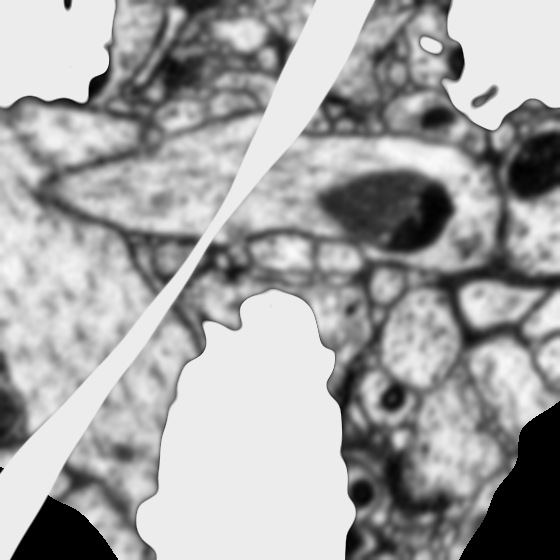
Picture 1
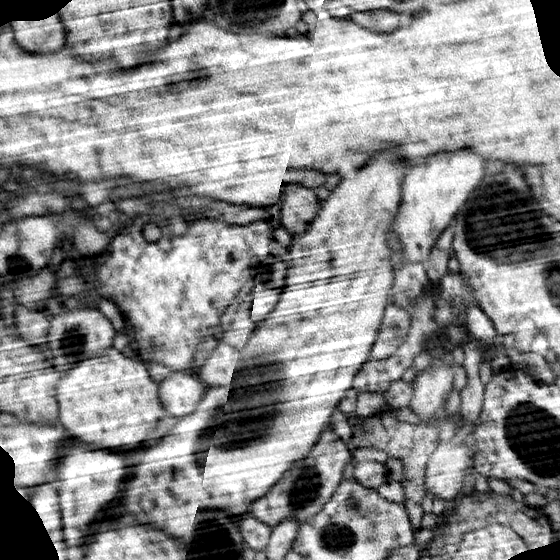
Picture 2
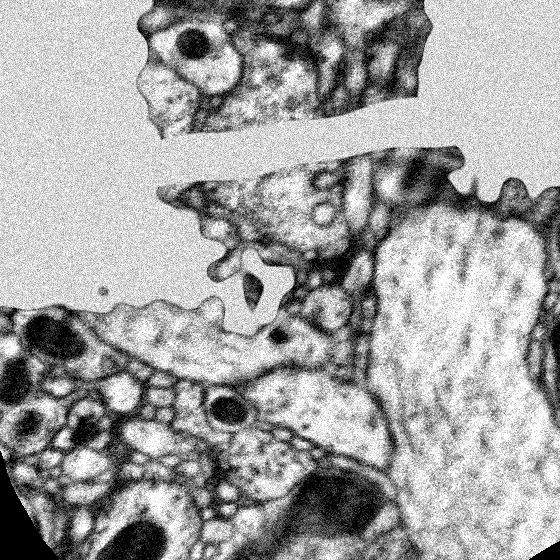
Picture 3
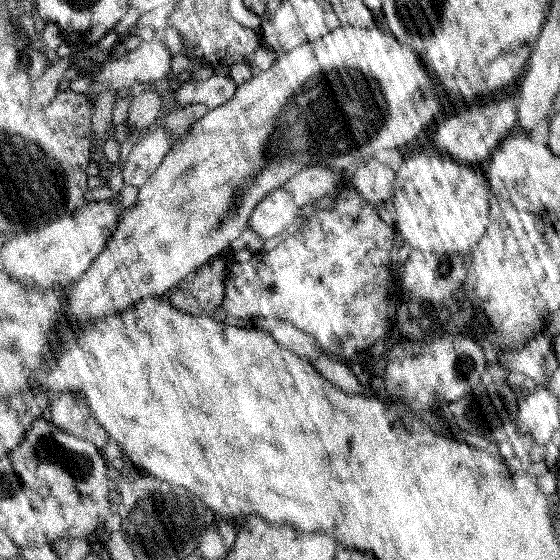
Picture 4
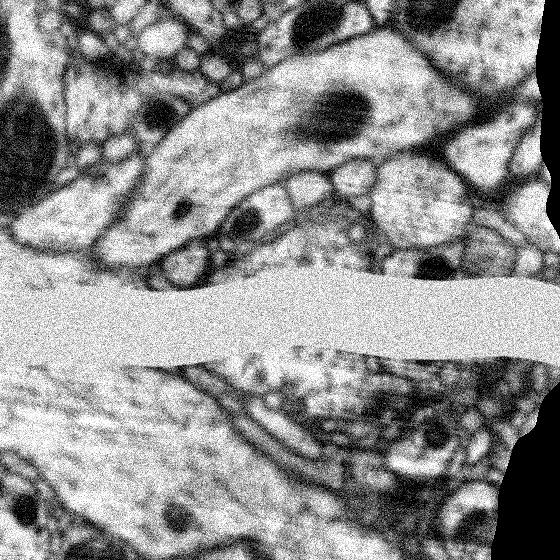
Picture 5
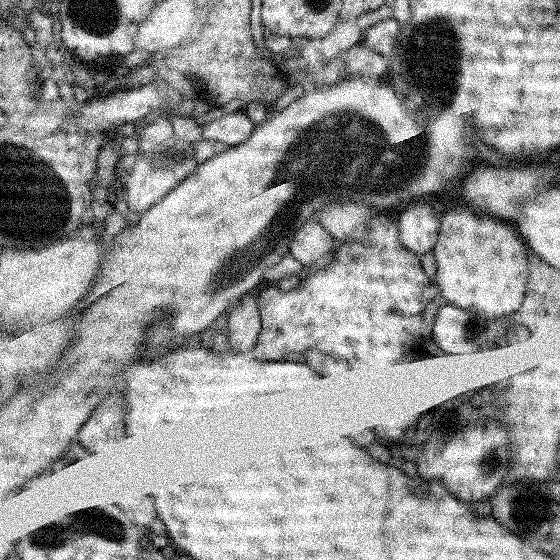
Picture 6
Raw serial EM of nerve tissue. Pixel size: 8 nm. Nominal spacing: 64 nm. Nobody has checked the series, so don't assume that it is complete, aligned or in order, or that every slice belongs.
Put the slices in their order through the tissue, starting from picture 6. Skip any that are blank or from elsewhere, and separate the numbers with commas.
6, 4, 1, 2, 5, 3

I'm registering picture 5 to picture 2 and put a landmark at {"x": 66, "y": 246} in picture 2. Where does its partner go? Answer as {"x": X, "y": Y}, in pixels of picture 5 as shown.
{"x": 377, "y": 435}

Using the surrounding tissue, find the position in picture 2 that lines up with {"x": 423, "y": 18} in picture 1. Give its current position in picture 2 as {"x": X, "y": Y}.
{"x": 400, "y": 526}

